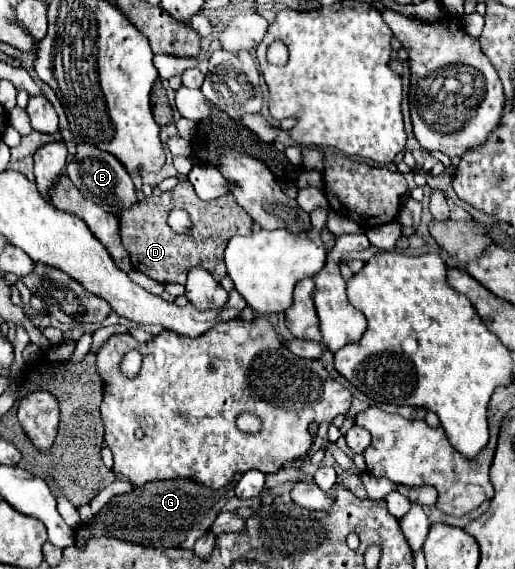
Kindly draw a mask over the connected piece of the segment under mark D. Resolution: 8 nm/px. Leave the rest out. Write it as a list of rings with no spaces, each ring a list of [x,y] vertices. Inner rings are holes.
[[[187,180],[177,182],[177,186],[169,192],[151,194],[143,200],[137,200],[137,204],[133,204],[129,210],[123,210],[119,214],[121,242],[131,256],[131,264],[137,264],[133,268],[161,284],[167,284],[167,282],[185,284],[189,268],[195,268],[195,266],[209,270],[213,278],[221,280],[227,274],[225,262],[223,262],[223,250],[229,238],[235,234],[241,234],[241,236],[251,234],[253,232],[251,226],[253,226],[253,218],[249,218],[249,214],[235,202],[231,194],[205,202],[195,194],[193,184]],[[177,208],[185,210],[191,218],[191,228],[185,234],[177,234],[167,224],[169,212]]]

